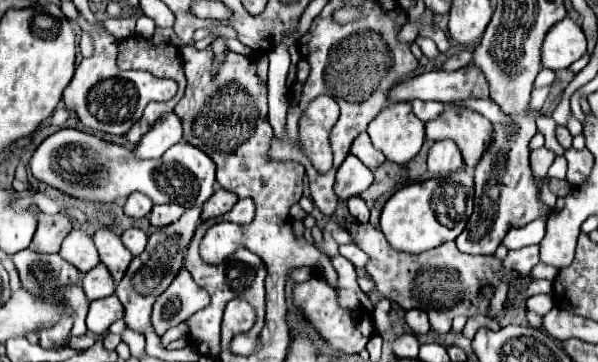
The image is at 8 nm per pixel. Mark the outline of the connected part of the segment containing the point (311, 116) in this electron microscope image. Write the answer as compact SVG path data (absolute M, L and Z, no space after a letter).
M318 96L308 104L298 124L300 150L310 158L320 174L332 168L332 150L328 144L328 132L334 128L340 116L340 108L334 98Z

